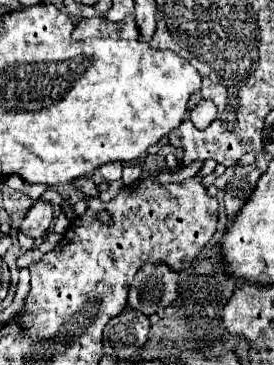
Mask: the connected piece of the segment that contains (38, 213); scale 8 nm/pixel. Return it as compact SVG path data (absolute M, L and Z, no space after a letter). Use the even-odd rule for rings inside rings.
M38 200L30 208L30 212L24 216L24 220L20 222L20 232L30 236L30 238L42 238L50 230L52 220L54 220L52 204L44 202L44 200Z

